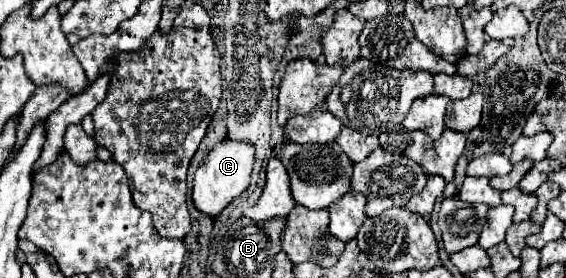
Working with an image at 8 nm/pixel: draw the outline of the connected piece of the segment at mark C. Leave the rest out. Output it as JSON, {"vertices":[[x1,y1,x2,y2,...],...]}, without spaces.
{"vertices":[[226,139,220,145,216,145,194,175,194,187,192,187,194,207,202,215,208,215,212,219,218,217,228,207,230,201,234,201,250,187,252,165,254,165,254,147,250,147,248,143,234,143]]}

